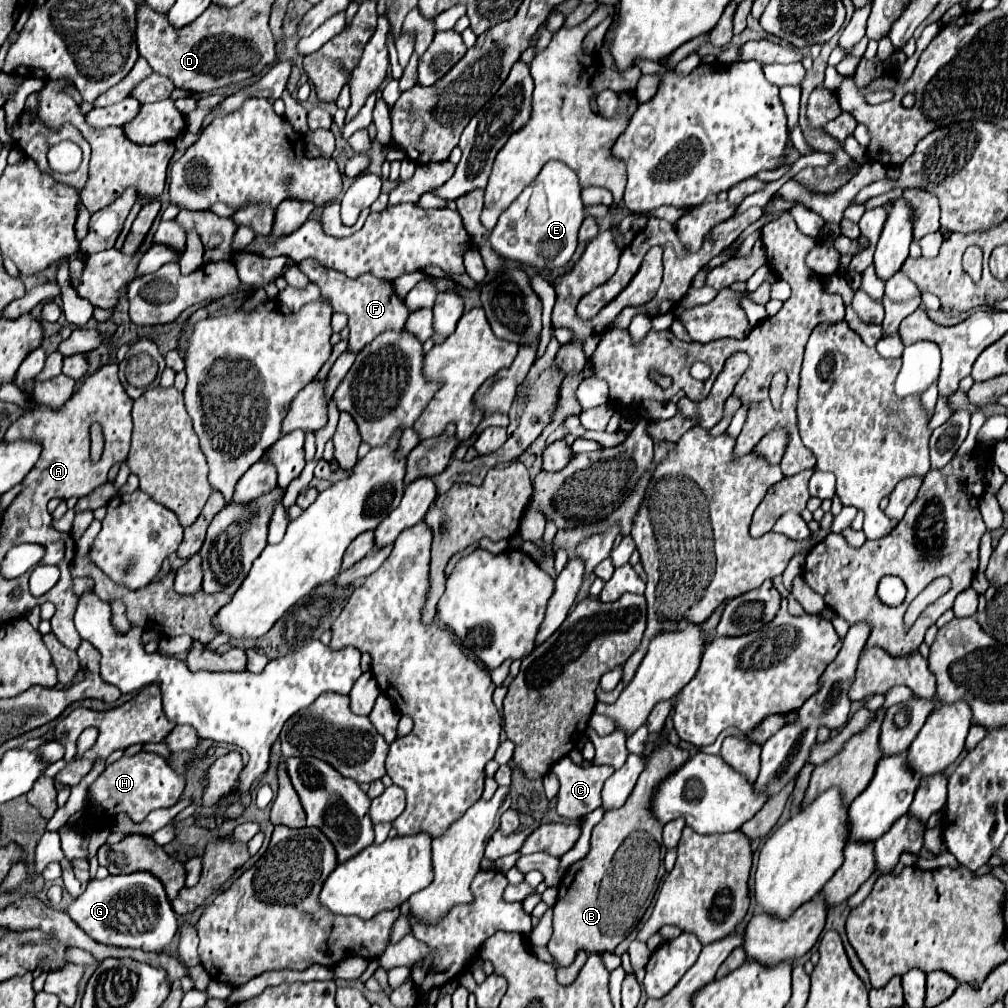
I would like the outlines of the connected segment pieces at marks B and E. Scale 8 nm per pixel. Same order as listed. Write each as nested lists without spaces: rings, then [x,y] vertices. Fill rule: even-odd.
[[[661,739],[659,749],[655,749],[653,755],[647,759],[647,767],[641,773],[627,803],[619,809],[607,811],[603,821],[593,827],[589,855],[583,861],[577,861],[575,865],[571,865],[559,885],[559,895],[557,895],[557,903],[555,903],[555,917],[553,917],[553,937],[547,945],[555,967],[569,967],[575,961],[575,955],[579,949],[583,949],[585,953],[595,953],[595,955],[611,953],[633,931],[633,927],[641,921],[643,913],[647,911],[647,907],[653,901],[655,879],[657,879],[657,871],[661,865],[663,825],[659,821],[655,821],[655,815],[651,815],[651,793],[655,793],[655,787],[659,787],[659,783],[671,771],[677,771],[689,757],[691,755],[687,751]],[[619,851],[621,851],[621,865],[613,867],[613,857]]]
[[[549,161],[535,181],[507,207],[507,211],[501,213],[489,241],[491,247],[507,259],[525,263],[539,271],[551,271],[565,267],[571,261],[583,219],[585,207],[577,173],[563,161]]]

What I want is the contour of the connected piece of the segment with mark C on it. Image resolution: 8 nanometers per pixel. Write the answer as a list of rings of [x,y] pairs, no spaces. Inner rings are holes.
[[[568,756],[561,758],[552,767],[560,783],[557,813],[575,821],[601,807],[601,787],[613,771],[615,769],[609,765],[589,764],[582,768]]]

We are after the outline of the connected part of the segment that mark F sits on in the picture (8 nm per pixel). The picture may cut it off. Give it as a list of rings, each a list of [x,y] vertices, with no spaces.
[[[305,259],[299,263],[299,269],[309,277],[309,281],[317,283],[321,289],[323,299],[327,299],[333,307],[333,311],[347,313],[349,317],[349,349],[353,353],[359,353],[367,343],[371,343],[381,331],[387,329],[402,330],[409,317],[410,312],[402,300],[392,290],[390,281],[375,279],[373,275],[361,275],[357,279],[349,279],[339,271],[331,271],[323,267],[315,259]]]

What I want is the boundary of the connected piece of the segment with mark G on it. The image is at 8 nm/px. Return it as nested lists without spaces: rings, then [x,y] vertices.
[[[151,873],[93,879],[87,889],[69,907],[65,907],[65,913],[87,935],[91,935],[91,939],[113,947],[137,947],[143,951],[161,953],[177,933],[177,915],[169,905],[161,881]]]

